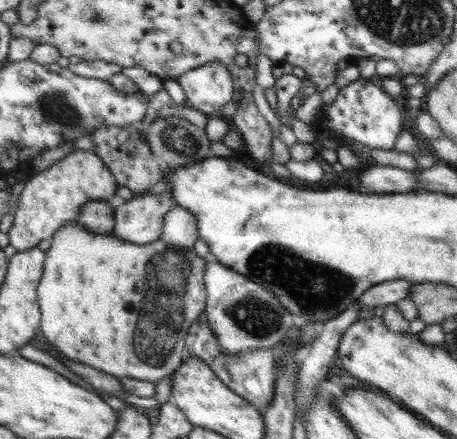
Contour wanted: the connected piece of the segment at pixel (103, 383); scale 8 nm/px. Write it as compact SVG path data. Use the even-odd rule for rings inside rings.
M38 332L35 338L39 338L41 341L41 345L43 345L44 352L49 352L52 356L57 358L61 363L64 363L69 367L75 375L79 375L83 381L90 383L95 389L100 389L103 391L107 391L107 393L115 394L120 393L121 395L126 395L124 390L124 385L121 383L120 378L116 378L115 376L105 373L100 369L95 369L94 367L89 367L89 365L85 365L84 363L79 363L74 359L68 359L68 357L63 357L60 353L56 353L52 347L48 344L48 341L42 337L42 332Z

